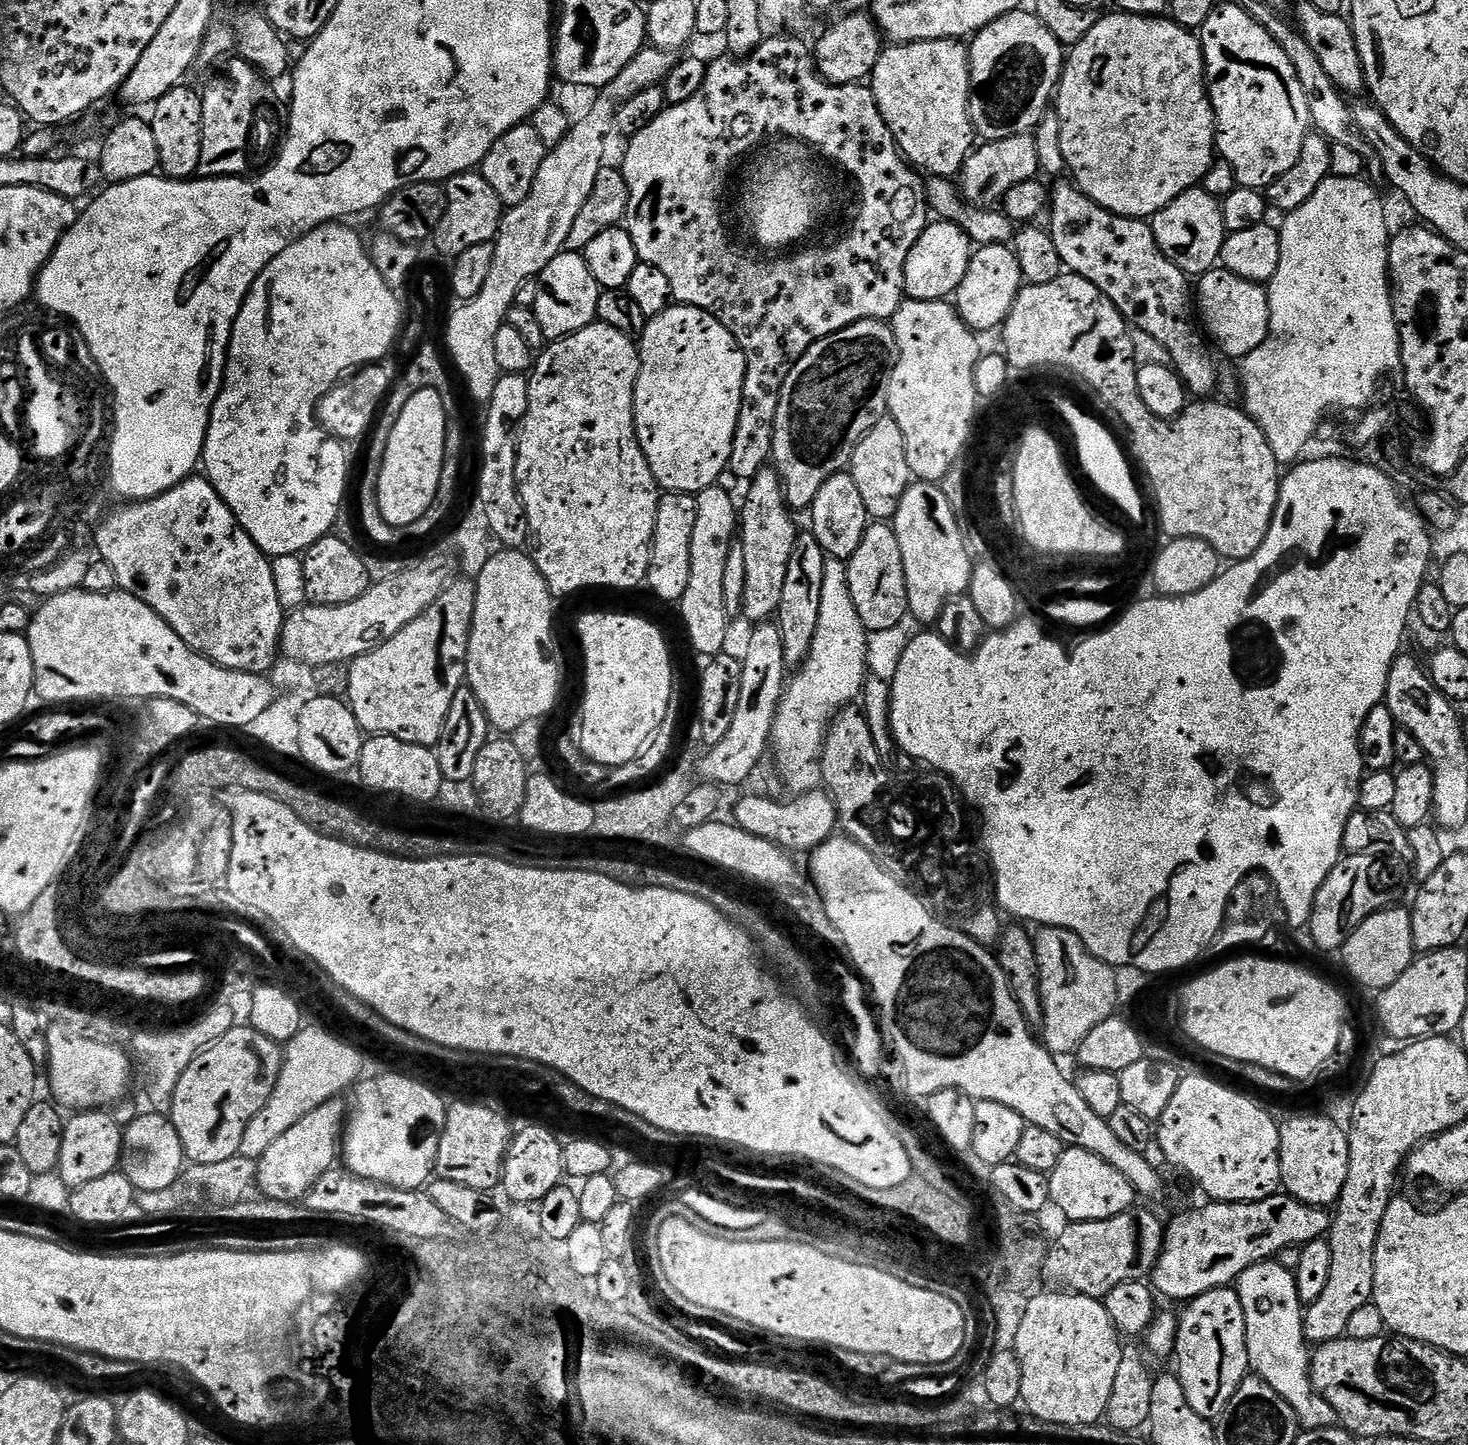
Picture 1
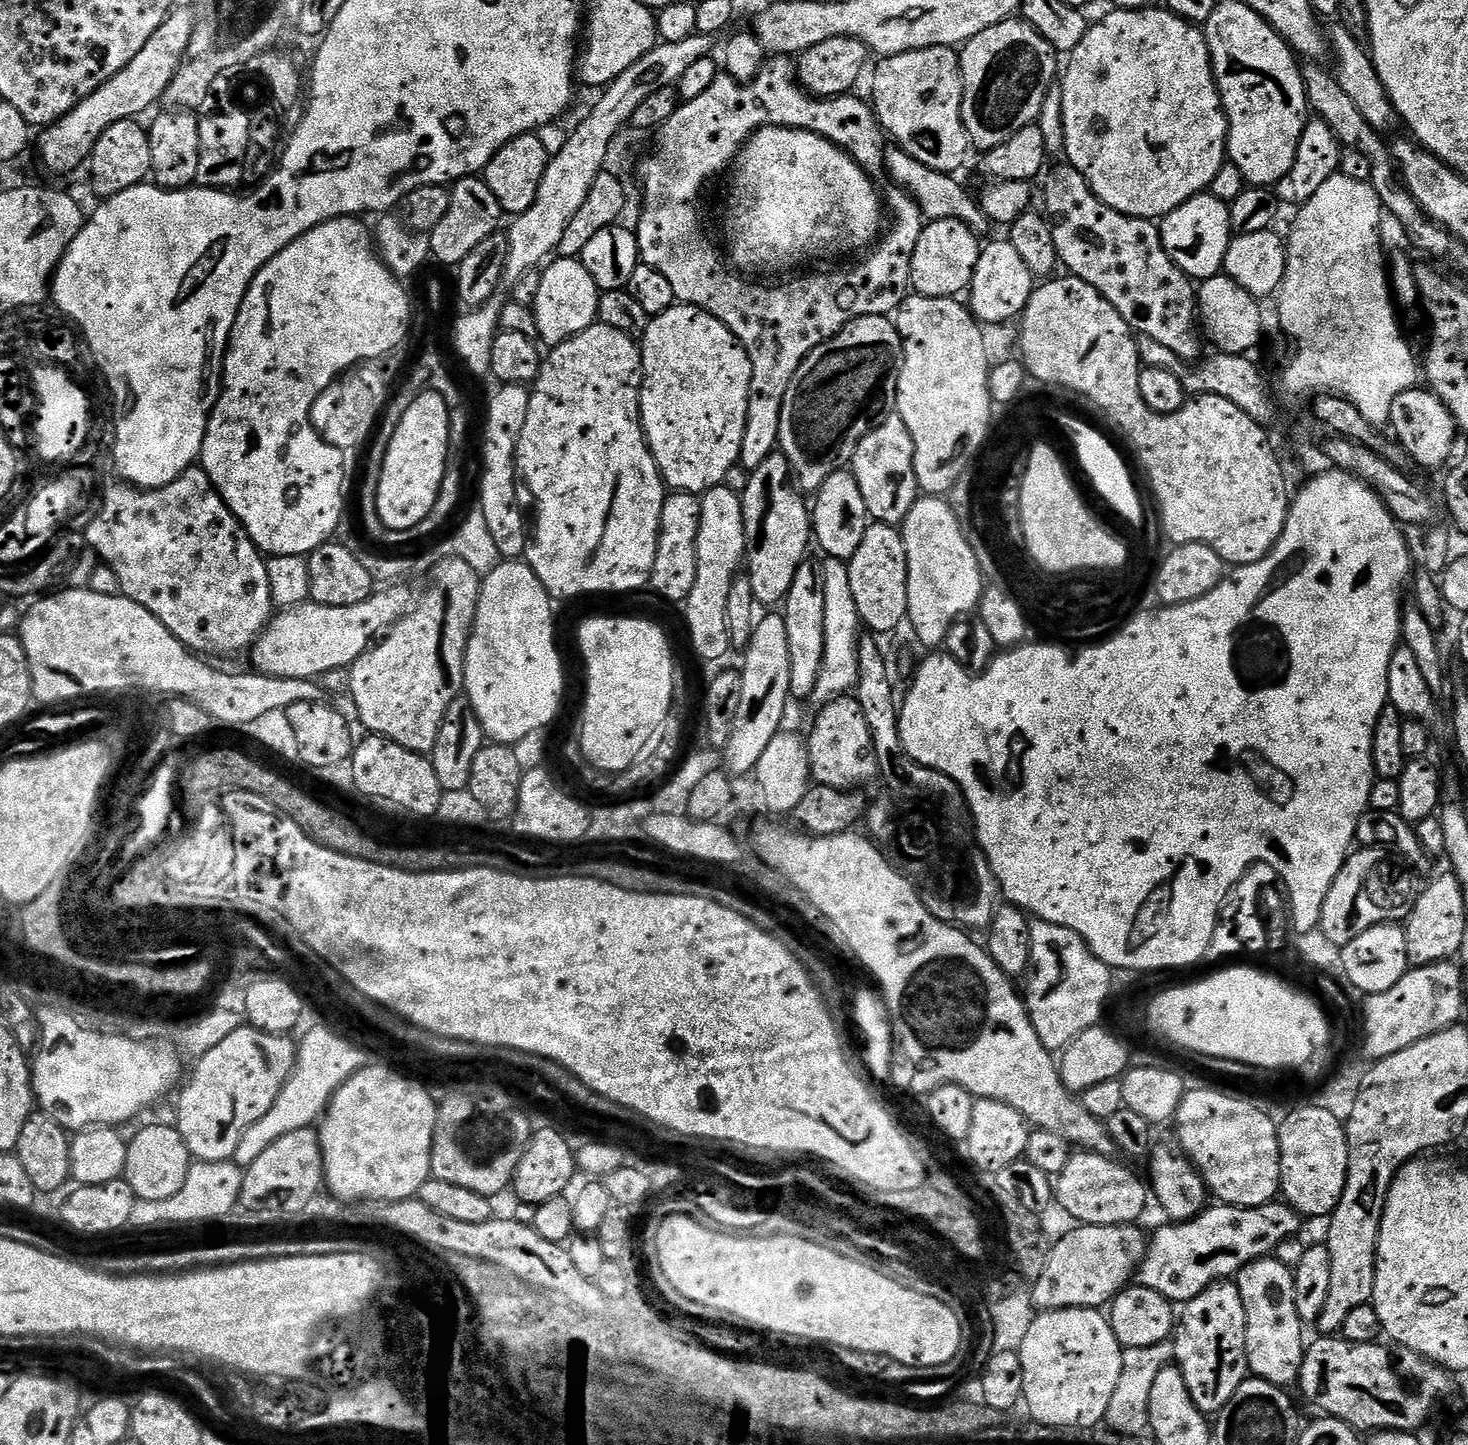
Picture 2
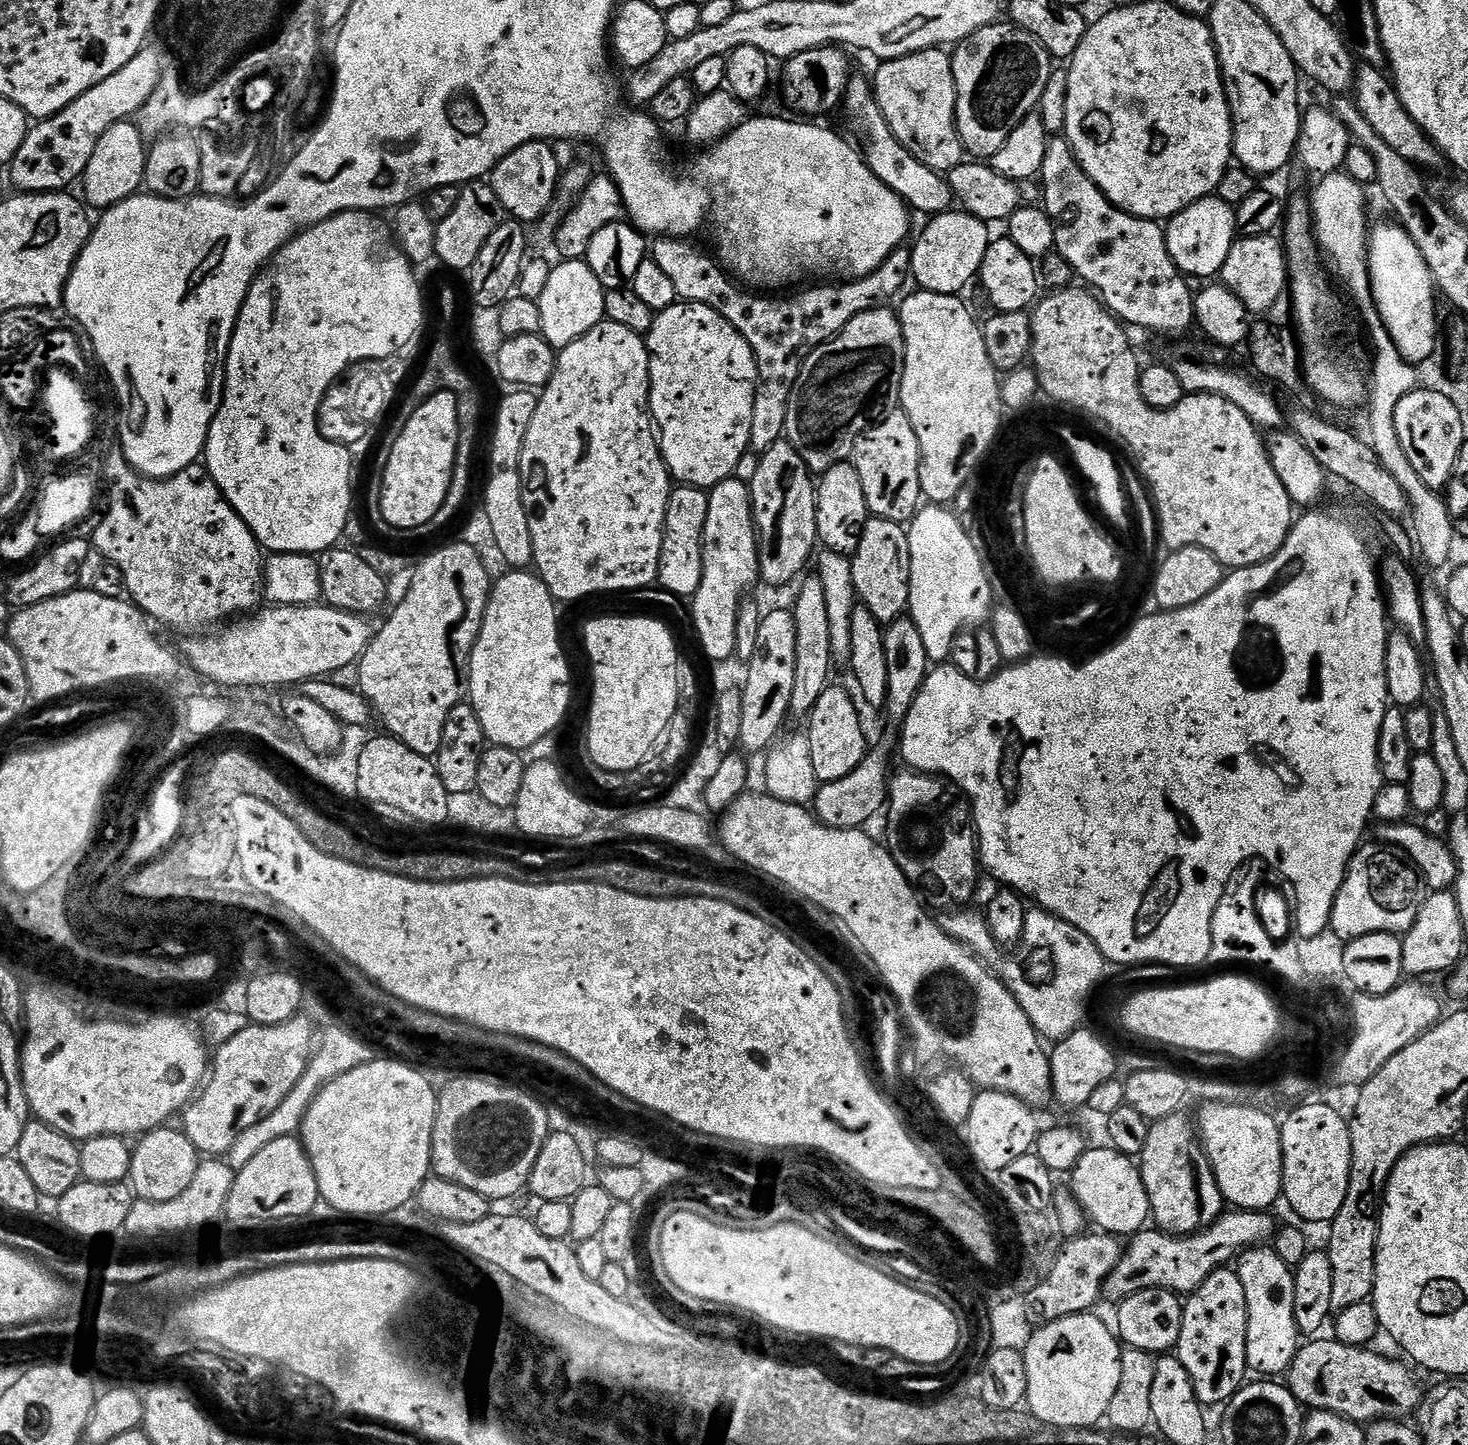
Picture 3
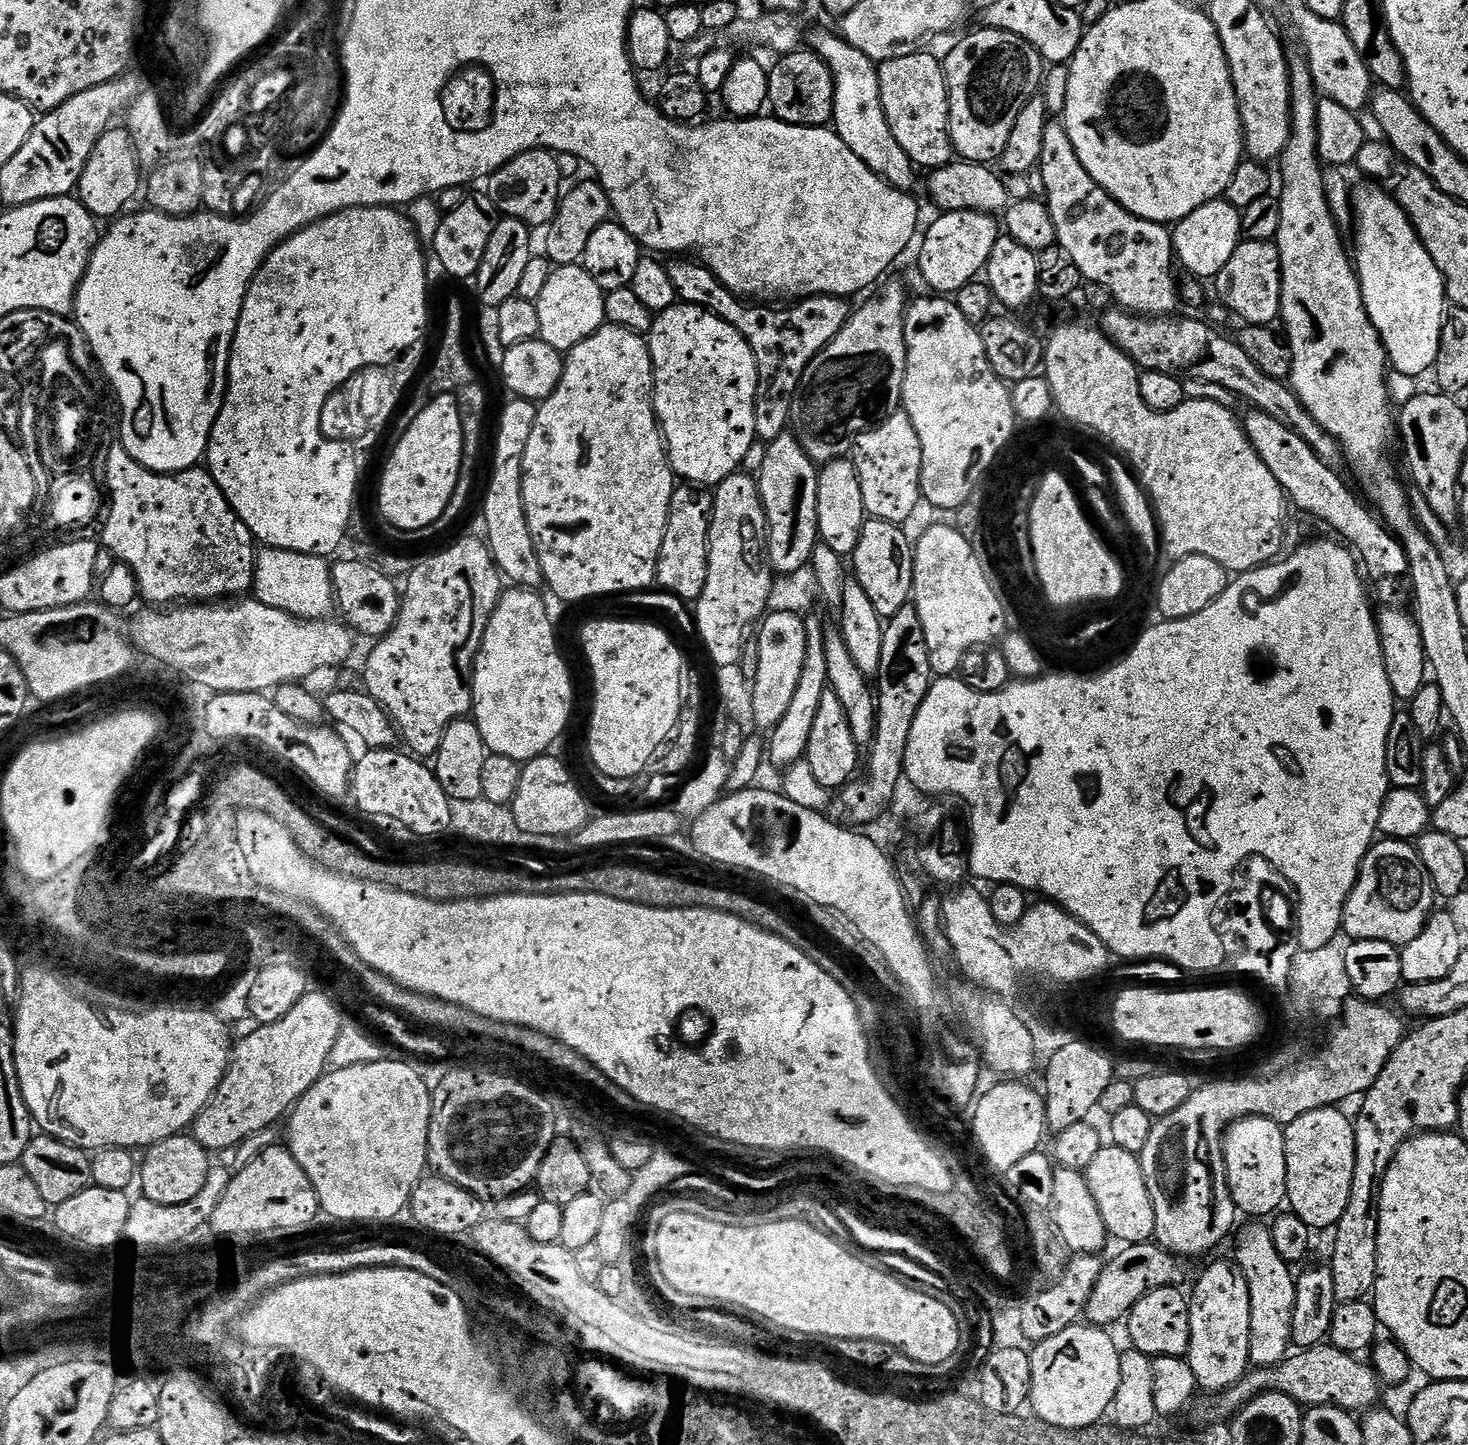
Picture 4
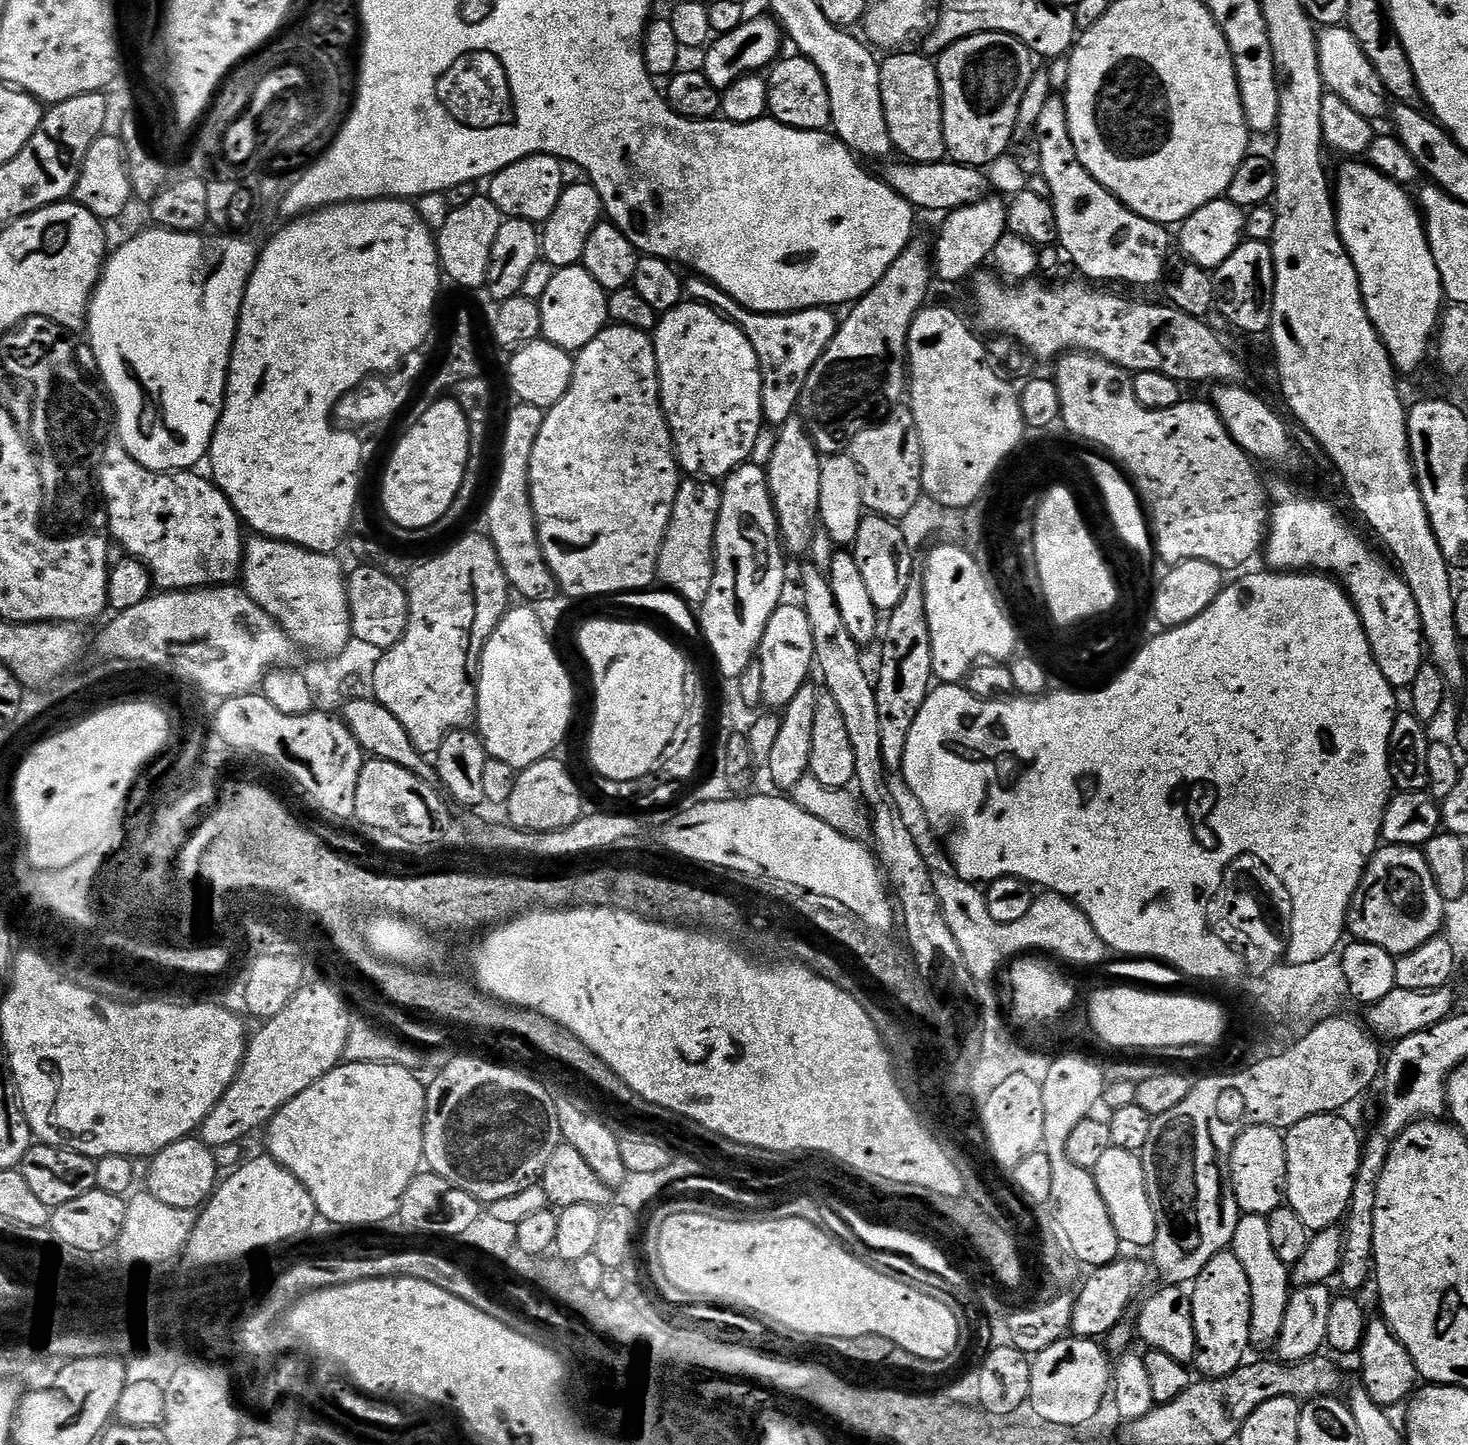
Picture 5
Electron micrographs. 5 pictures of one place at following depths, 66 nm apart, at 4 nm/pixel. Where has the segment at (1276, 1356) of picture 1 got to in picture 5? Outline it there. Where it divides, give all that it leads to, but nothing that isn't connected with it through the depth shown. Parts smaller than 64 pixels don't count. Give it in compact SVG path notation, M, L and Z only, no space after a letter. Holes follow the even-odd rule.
M1241 1215L1238 1230L1234 1230L1230 1251L1238 1258L1238 1262L1242 1262L1242 1270L1246 1270L1246 1278L1250 1278L1251 1347L1271 1349L1282 1330L1282 1318L1286 1318L1286 1306L1290 1295L1290 1268L1278 1258L1273 1243L1270 1242L1268 1217Z

